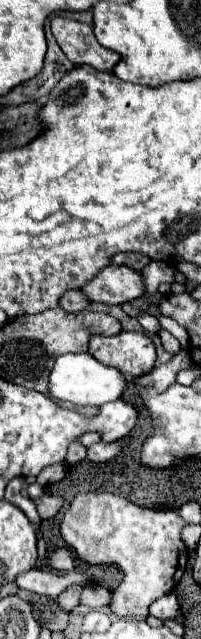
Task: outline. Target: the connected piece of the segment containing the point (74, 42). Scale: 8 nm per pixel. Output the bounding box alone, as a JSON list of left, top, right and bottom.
[52,16,120,72]

